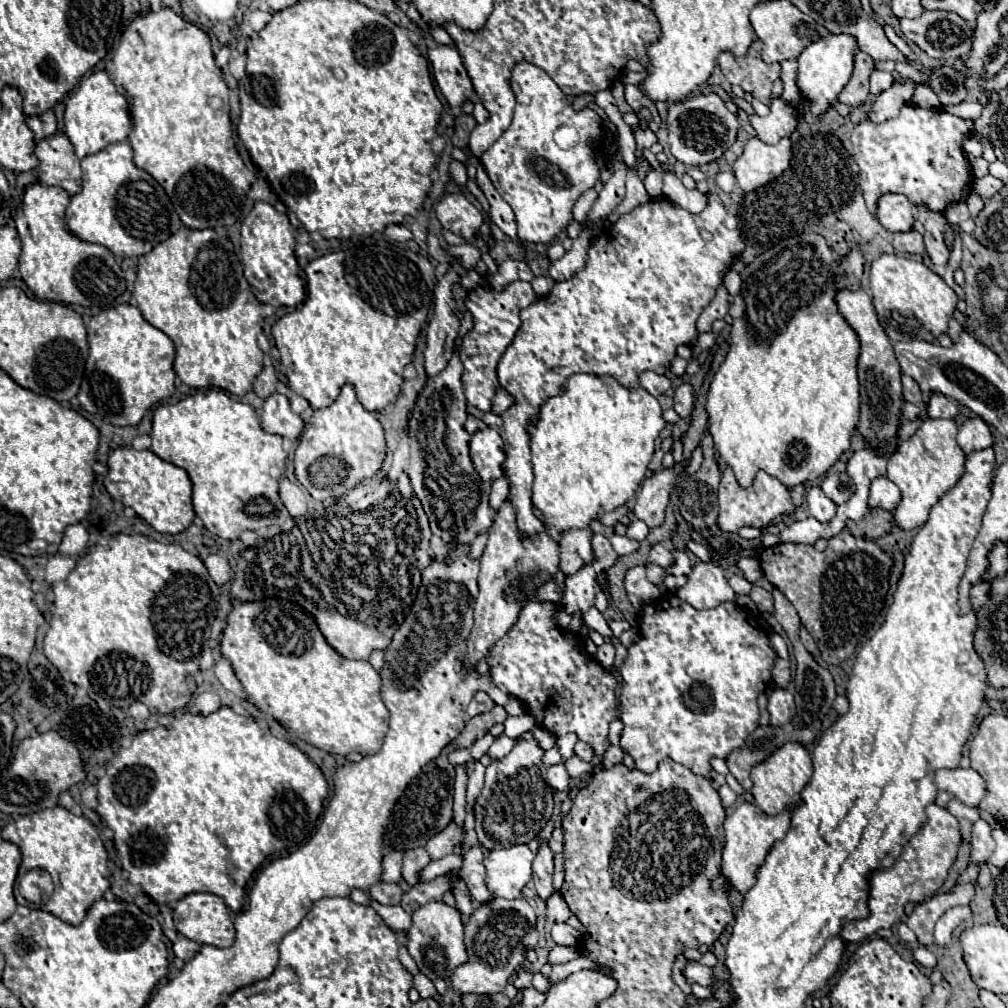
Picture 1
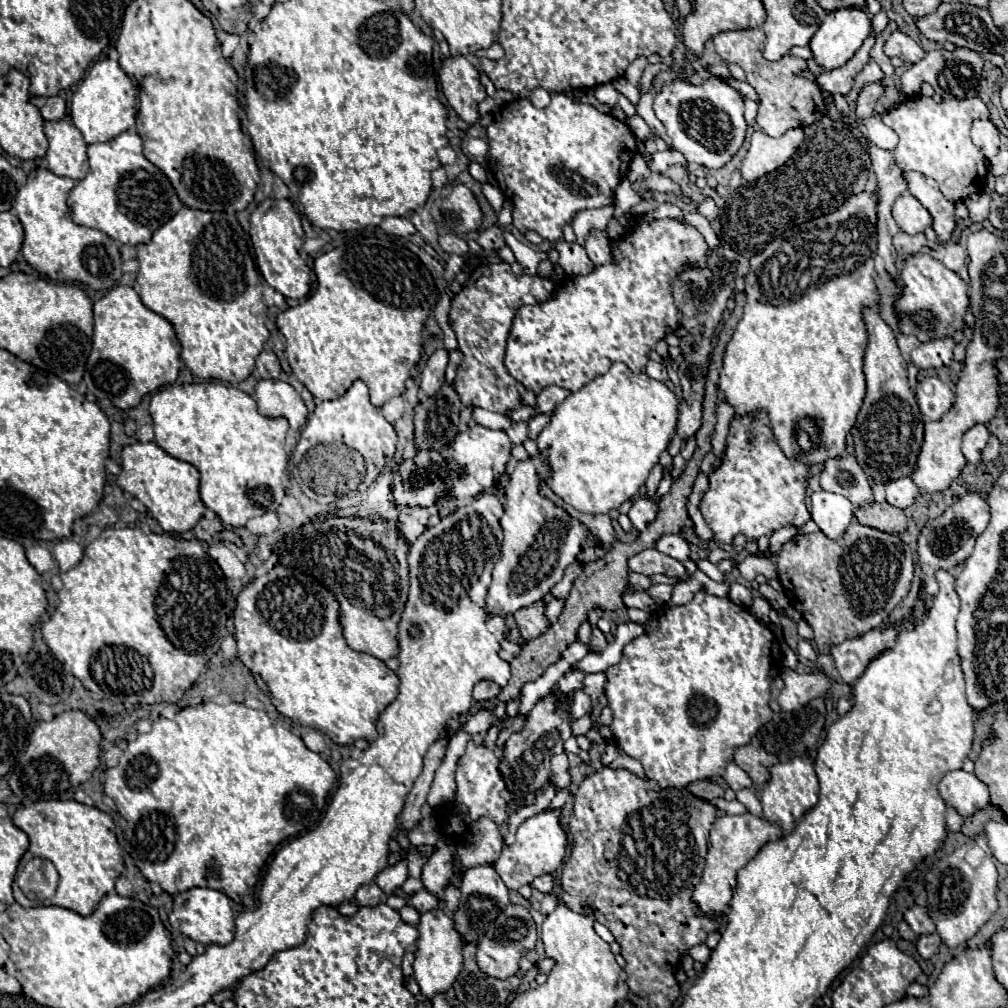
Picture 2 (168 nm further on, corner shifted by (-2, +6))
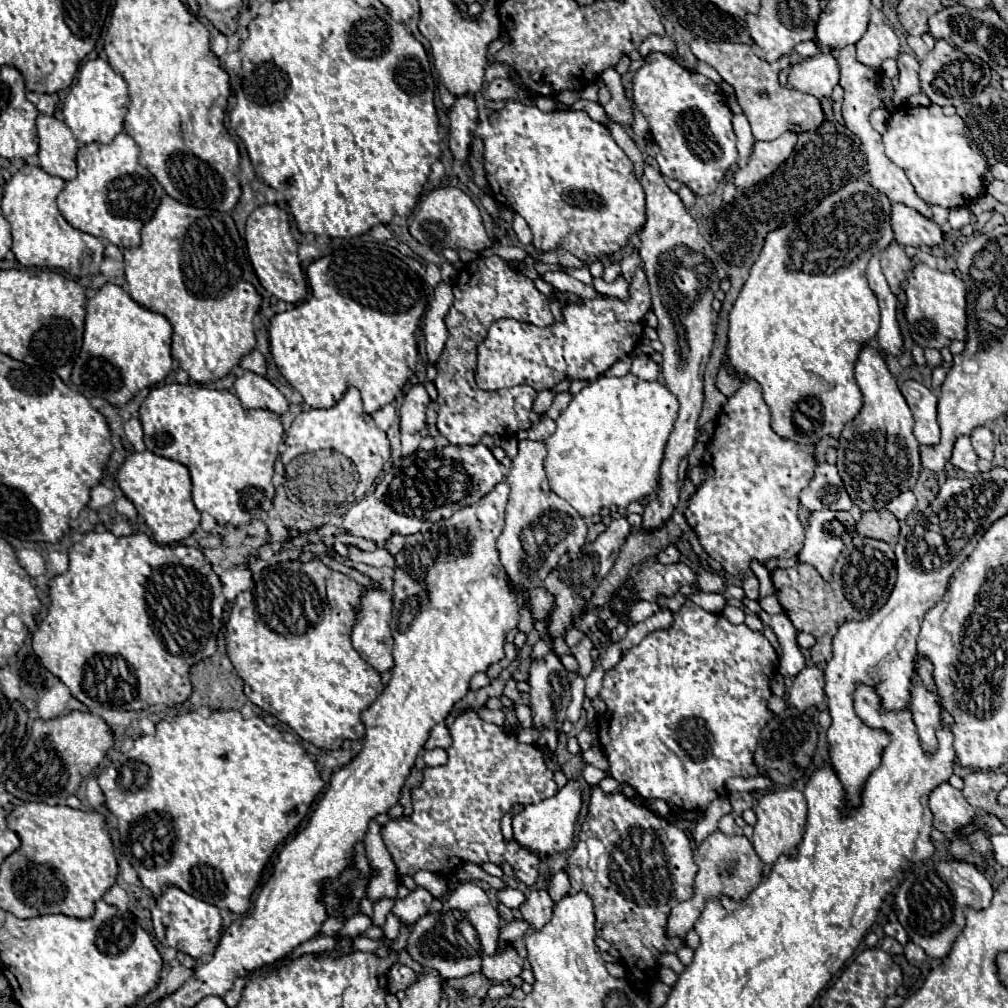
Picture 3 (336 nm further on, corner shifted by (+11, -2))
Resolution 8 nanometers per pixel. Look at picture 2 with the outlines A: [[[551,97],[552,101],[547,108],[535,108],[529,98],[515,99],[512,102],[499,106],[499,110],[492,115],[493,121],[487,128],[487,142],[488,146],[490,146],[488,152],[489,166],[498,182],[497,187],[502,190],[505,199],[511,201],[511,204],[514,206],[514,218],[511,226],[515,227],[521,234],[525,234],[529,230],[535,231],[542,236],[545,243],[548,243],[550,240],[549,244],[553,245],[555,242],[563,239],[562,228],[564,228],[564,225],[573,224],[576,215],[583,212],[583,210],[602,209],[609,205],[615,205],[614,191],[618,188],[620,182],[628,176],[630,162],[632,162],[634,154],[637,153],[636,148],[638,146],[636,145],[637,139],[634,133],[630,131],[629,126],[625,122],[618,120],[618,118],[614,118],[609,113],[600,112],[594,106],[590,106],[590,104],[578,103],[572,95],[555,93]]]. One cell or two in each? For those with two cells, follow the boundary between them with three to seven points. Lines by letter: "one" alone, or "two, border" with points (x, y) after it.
A: one

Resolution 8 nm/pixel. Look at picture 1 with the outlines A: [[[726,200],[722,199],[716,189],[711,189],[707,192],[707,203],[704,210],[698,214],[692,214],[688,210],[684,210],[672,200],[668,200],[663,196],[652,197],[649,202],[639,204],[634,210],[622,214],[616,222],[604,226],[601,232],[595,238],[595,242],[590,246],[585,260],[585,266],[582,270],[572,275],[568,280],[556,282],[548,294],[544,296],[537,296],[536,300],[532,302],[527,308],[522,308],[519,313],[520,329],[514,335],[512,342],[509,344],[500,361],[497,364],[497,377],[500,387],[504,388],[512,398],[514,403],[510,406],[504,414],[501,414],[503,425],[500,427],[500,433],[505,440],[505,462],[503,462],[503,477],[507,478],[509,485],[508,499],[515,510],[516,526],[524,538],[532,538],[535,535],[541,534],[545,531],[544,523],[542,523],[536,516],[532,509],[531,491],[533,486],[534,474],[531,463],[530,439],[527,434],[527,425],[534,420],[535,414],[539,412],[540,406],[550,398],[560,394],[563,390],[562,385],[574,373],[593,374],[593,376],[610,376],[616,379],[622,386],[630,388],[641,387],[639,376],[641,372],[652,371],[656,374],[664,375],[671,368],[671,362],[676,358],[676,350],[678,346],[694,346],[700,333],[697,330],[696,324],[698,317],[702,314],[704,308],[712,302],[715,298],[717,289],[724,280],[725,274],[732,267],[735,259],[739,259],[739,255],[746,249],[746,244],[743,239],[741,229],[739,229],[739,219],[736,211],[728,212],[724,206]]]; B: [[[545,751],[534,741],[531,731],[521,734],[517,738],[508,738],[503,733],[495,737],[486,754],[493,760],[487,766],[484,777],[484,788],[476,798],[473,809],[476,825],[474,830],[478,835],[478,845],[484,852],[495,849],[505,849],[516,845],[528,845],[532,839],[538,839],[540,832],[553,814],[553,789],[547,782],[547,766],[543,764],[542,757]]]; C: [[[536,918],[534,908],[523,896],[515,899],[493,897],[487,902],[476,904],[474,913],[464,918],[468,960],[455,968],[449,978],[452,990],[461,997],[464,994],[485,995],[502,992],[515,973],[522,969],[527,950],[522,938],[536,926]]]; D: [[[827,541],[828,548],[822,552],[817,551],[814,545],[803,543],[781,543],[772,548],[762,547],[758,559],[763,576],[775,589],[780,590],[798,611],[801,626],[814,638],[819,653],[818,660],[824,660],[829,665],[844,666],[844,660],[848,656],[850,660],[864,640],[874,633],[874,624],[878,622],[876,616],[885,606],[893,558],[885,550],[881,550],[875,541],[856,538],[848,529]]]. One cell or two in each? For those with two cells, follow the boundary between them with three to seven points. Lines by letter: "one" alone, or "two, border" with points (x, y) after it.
A: one
B: two, border (518, 738), (503, 757), (493, 761)
C: one
D: one

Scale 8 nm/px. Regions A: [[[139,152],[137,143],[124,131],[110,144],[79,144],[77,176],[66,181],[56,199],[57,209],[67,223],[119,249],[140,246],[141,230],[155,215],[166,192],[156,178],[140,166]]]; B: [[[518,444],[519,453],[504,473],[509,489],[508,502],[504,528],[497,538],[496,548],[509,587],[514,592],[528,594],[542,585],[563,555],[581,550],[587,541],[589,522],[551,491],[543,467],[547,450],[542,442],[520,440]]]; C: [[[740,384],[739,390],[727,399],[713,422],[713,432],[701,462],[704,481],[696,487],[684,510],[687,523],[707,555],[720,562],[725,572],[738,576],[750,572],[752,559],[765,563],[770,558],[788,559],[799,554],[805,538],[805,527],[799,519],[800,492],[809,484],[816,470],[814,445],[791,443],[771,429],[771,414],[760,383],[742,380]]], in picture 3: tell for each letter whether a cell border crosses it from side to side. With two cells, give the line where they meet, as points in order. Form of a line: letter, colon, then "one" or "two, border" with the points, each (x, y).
A: one
B: one
C: one

